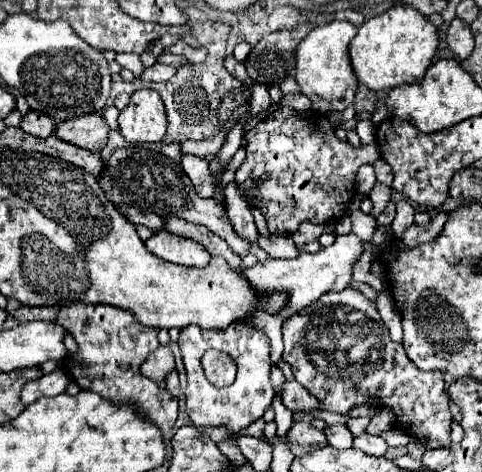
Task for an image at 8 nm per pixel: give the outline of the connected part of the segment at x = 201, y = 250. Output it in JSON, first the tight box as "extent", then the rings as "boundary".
{"extent":[145,231,211,267],"boundary":[[[159,231],[149,241],[145,241],[145,247],[159,259],[165,259],[169,263],[187,265],[187,267],[205,267],[211,261],[211,255],[203,245],[199,245],[193,239],[177,237],[169,231]]]}

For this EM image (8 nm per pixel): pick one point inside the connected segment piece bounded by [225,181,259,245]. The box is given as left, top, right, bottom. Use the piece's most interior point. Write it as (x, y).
(238, 209)

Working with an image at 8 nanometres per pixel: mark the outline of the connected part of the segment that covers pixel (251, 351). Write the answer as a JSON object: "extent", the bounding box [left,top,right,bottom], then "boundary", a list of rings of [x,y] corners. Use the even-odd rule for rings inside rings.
{"extent":[179,325,275,433],"boundary":[[[189,325],[181,329],[179,337],[179,349],[183,355],[185,371],[187,371],[187,413],[195,427],[225,427],[229,433],[239,433],[247,425],[255,423],[263,417],[263,413],[271,407],[271,401],[275,397],[275,389],[271,385],[269,373],[271,373],[271,359],[269,359],[269,339],[259,329],[253,329],[249,325],[229,325],[225,333],[199,329],[197,325]],[[217,349],[229,353],[237,363],[237,379],[231,387],[217,389],[213,387],[201,369],[201,357],[203,351]]]}

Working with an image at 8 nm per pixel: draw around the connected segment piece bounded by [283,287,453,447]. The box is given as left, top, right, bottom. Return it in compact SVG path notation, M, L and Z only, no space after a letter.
M349 287L339 293L325 293L309 307L283 321L283 359L291 365L293 377L319 401L321 411L347 415L353 407L389 407L401 431L419 439L437 439L441 447L451 445L451 411L441 371L421 371L405 355L403 345L393 343L373 301Z

